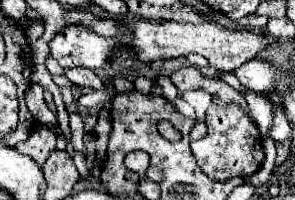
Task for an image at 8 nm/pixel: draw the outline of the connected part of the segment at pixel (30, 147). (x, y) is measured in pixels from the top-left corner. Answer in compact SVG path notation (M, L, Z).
M40 126L34 128L28 136L28 140L18 142L16 150L22 154L32 156L34 160L38 160L38 164L42 166L46 162L46 154L50 154L50 150L56 148L56 136L54 132L40 132Z

